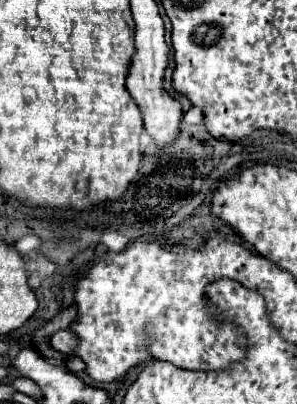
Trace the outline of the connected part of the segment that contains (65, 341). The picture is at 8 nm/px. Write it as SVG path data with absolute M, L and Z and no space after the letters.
M63 329L63 331L53 333L49 343L51 343L51 347L55 351L59 351L59 353L63 353L67 357L73 357L73 351L75 351L73 347L77 345L77 337L75 337L75 333L71 329Z

